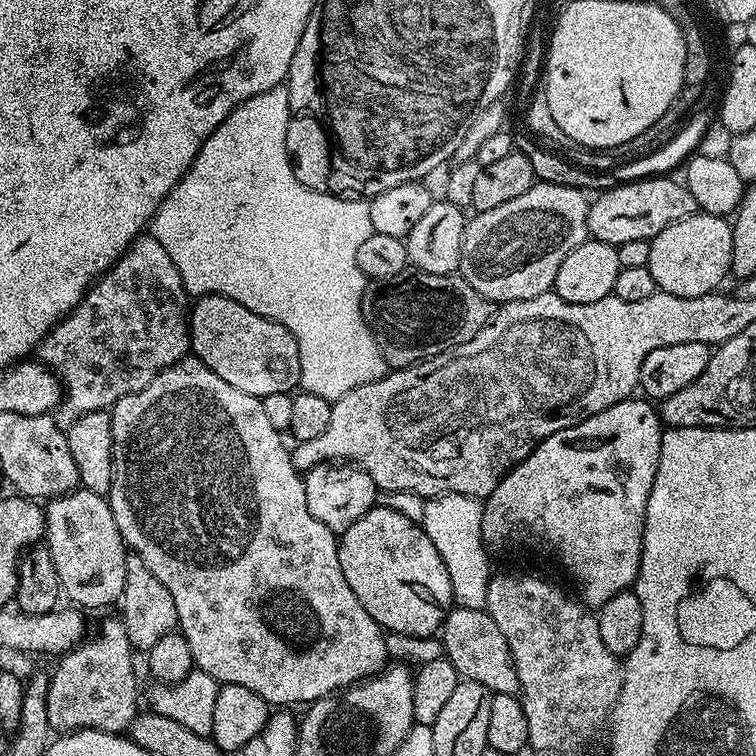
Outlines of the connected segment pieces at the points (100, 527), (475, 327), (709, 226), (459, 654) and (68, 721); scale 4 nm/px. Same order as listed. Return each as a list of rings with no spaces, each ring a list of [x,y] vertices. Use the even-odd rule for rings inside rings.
[[[77,487],[76,491],[65,496],[57,496],[47,501],[44,508],[43,539],[50,550],[50,558],[54,562],[54,570],[58,570],[58,582],[61,593],[68,596],[73,605],[81,609],[104,608],[107,604],[115,605],[126,586],[126,558],[129,549],[118,530],[118,522],[114,522],[114,514],[110,510],[105,497],[94,494],[90,490]]]
[[[405,270],[402,274],[394,274],[394,278],[382,278],[381,280],[368,280],[362,294],[362,314],[366,326],[374,334],[378,342],[380,352],[389,369],[405,368],[418,360],[429,360],[431,356],[442,354],[446,350],[456,348],[460,344],[470,342],[478,330],[482,330],[494,315],[493,301],[488,300],[470,282],[466,282],[463,276],[453,274],[426,274],[419,270]]]
[[[697,214],[682,218],[682,222],[674,222],[666,226],[650,241],[650,262],[648,269],[654,274],[657,289],[669,292],[678,298],[698,298],[707,292],[717,291],[721,287],[724,275],[729,275],[732,267],[732,225],[723,216]]]
[[[453,607],[444,619],[442,629],[444,656],[452,663],[454,670],[465,680],[476,680],[493,694],[517,695],[520,683],[512,665],[510,646],[502,630],[498,630],[494,618],[485,609],[464,609]]]
[[[113,618],[108,620],[100,628],[100,633],[96,637],[85,639],[83,644],[77,646],[77,648],[71,648],[68,652],[65,652],[63,656],[59,657],[55,661],[56,669],[51,669],[50,679],[48,682],[48,697],[46,698],[46,718],[50,718],[50,726],[53,733],[63,734],[66,732],[78,732],[82,728],[93,728],[99,732],[115,732],[117,734],[124,734],[132,727],[132,719],[138,714],[138,707],[136,708],[136,668],[132,665],[132,656],[134,657],[134,649],[130,638],[126,638],[126,626],[123,620],[119,618]]]

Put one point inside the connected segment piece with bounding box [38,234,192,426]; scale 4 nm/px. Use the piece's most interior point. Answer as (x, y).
(132, 323)

